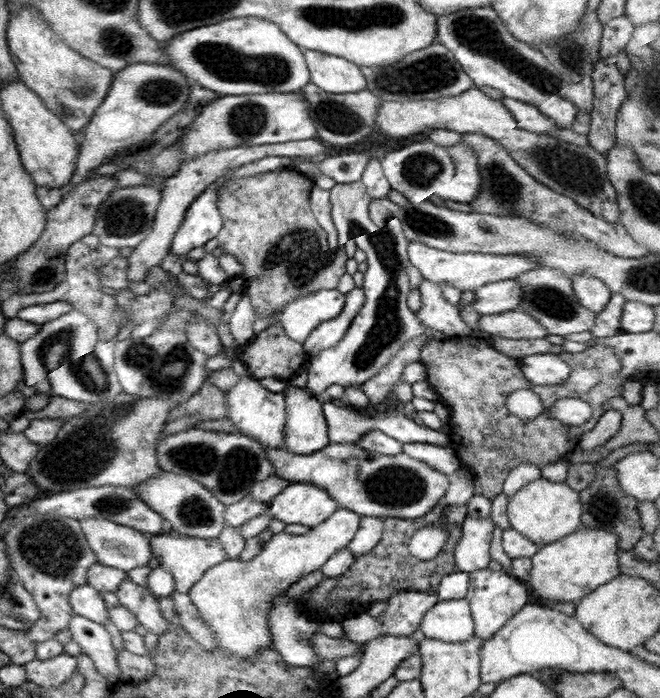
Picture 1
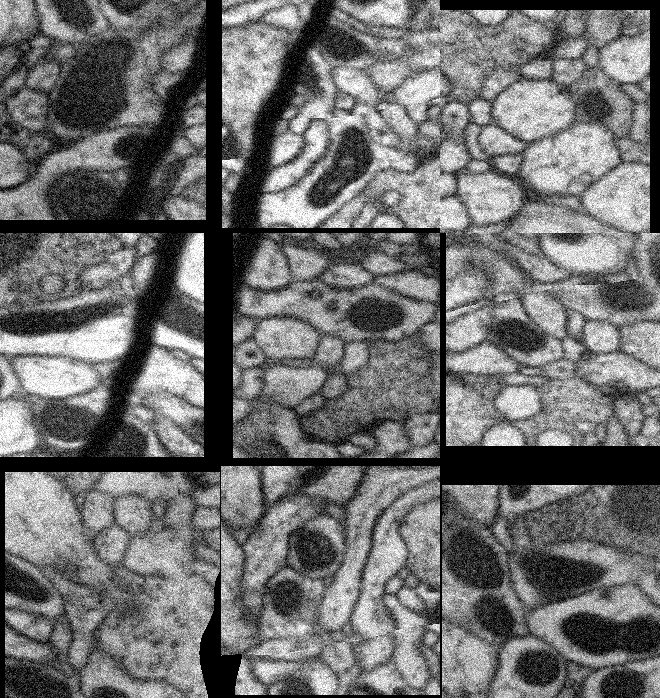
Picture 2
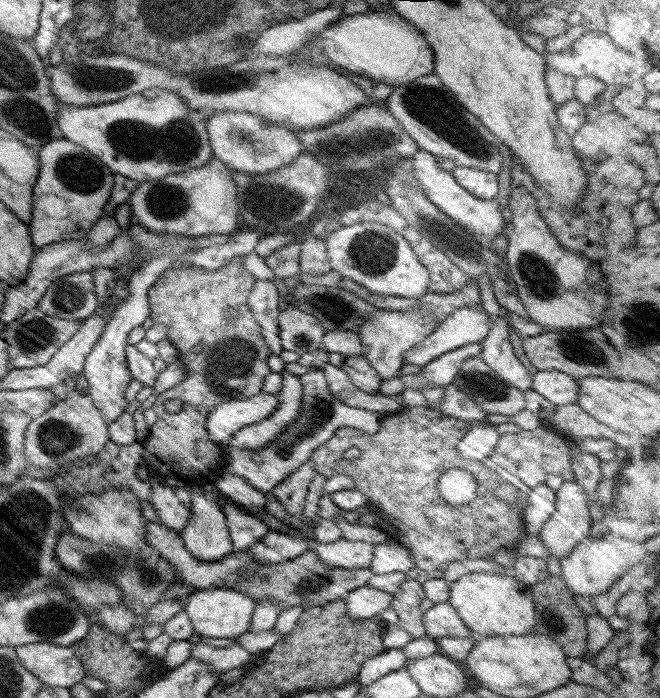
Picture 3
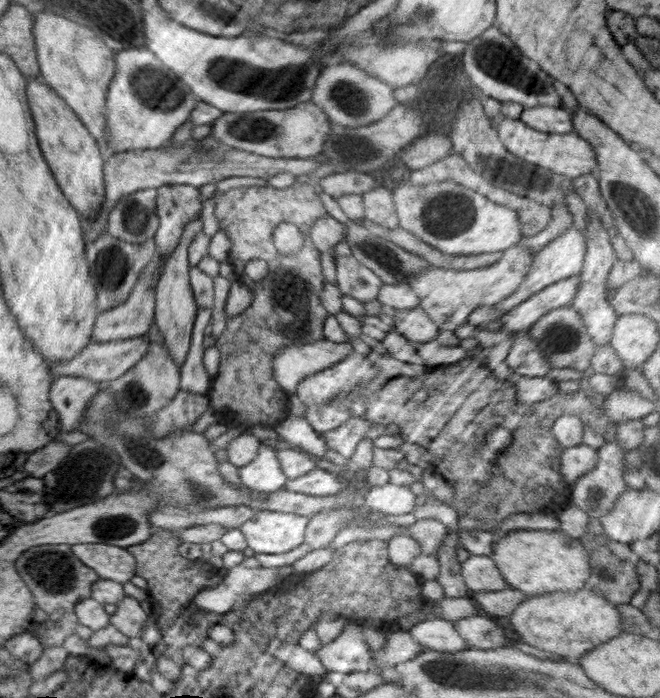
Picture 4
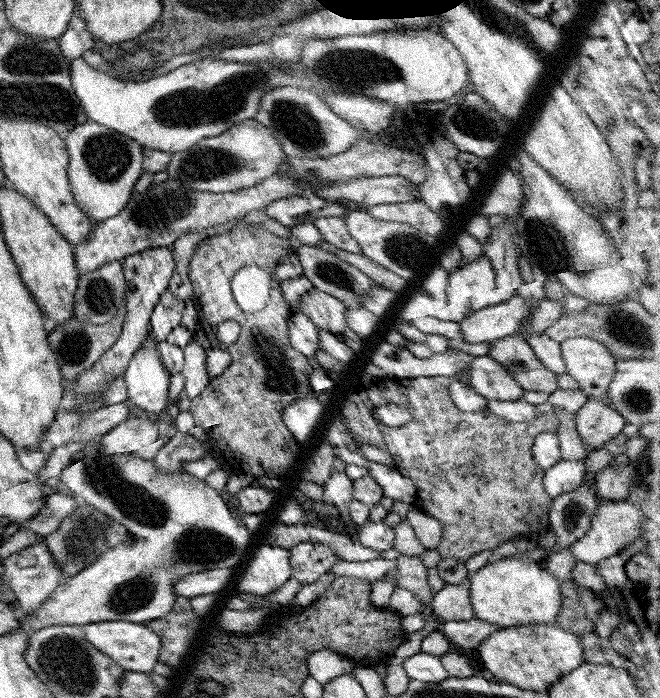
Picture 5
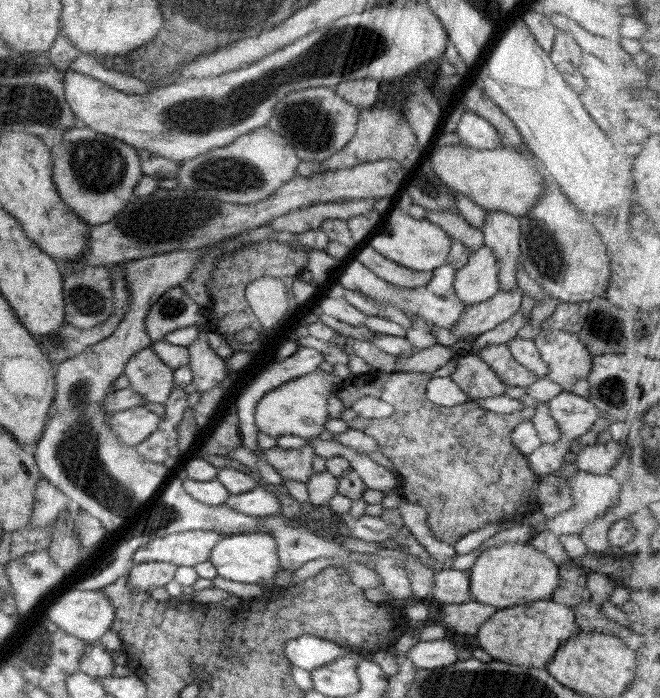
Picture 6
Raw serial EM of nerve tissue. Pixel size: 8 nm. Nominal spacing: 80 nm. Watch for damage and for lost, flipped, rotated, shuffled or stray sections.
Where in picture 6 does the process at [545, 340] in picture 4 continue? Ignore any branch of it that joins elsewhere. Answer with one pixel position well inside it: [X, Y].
[497, 357]

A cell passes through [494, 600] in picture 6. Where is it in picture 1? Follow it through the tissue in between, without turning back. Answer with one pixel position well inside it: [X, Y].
[543, 512]

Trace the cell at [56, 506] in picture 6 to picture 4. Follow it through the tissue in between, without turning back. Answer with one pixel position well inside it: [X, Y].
[40, 464]

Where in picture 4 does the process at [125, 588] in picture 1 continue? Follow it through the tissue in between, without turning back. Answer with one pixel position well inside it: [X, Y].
[129, 618]

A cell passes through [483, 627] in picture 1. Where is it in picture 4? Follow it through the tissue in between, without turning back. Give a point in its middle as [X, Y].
[480, 632]

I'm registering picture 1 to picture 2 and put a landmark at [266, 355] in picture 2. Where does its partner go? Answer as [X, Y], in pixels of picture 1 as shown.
[277, 521]

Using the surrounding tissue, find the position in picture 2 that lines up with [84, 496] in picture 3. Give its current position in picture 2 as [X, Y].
[167, 39]

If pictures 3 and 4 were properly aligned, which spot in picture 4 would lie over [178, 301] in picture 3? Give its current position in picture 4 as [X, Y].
[237, 213]

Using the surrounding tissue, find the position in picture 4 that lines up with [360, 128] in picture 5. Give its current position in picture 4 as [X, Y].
[404, 86]

